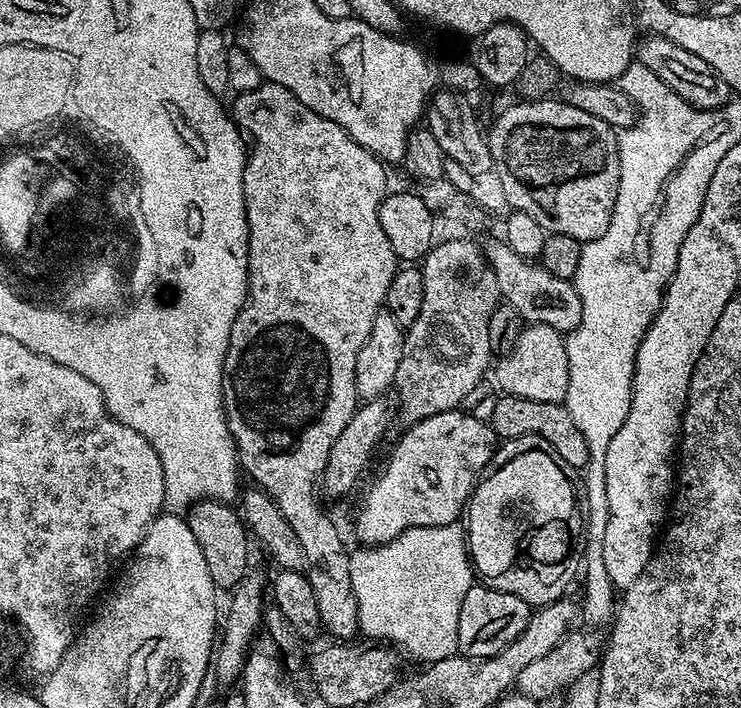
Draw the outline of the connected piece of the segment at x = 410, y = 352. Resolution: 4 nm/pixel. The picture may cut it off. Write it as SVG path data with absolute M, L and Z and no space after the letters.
M472 238L446 241L433 246L422 261L422 271L422 311L412 324L407 325L402 346L402 362L398 362L394 385L399 419L401 416L405 420L403 423L408 426L439 412L457 411L467 401L470 390L481 387L480 379L483 378L484 371L487 368L489 371L490 368L488 356L493 355L490 346L490 314L494 314L497 304L502 300L498 278L484 257L484 249L479 243L476 245Z

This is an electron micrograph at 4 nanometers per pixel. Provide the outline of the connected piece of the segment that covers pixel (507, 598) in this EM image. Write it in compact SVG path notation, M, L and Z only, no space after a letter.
M484 582L473 583L472 588L466 590L466 598L462 598L462 610L458 610L456 647L459 655L477 660L506 650L506 646L526 630L529 615L530 606L522 598L489 588Z

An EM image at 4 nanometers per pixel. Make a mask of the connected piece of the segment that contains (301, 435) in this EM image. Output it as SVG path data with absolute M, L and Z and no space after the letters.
M267 82L259 84L254 90L239 93L235 97L232 108L230 104L230 115L236 122L236 127L250 141L250 151L248 161L244 167L244 205L246 206L246 218L248 219L248 291L244 305L240 307L240 312L234 318L234 326L230 330L230 342L226 350L226 358L224 359L224 369L222 370L222 394L224 395L224 417L228 423L228 429L232 435L232 440L236 444L236 454L238 463L246 473L253 485L259 486L263 491L271 496L272 501L278 506L278 510L286 518L286 522L290 522L290 526L294 530L294 534L298 536L298 546L302 546L302 554L304 555L304 567L302 569L304 576L310 582L310 586L314 590L314 602L318 606L318 618L325 633L336 636L337 641L348 642L353 639L352 635L360 632L360 619L358 618L358 598L354 598L354 586L350 582L350 552L344 549L344 540L340 537L340 532L336 529L336 524L330 517L324 513L324 508L320 505L321 497L318 495L318 485L320 483L320 475L324 472L326 466L326 458L330 458L330 446L334 446L334 438L338 438L338 434L342 434L342 430L346 426L346 422L350 422L350 418L356 412L358 407L358 397L356 394L356 383L354 382L354 366L356 365L356 355L358 350L366 342L366 338L370 338L370 326L374 326L374 318L384 308L384 299L386 298L386 290L390 290L390 282L394 278L398 267L398 261L394 250L390 246L390 242L386 238L386 233L382 231L382 222L380 221L380 204L384 201L388 188L388 176L384 161L380 160L370 150L366 150L362 146L358 146L358 142L354 142L354 138L350 138L350 134L342 126L338 126L338 122L334 122L330 118L326 118L322 114L318 114L310 106L306 106L302 102L298 102L298 98L294 98L294 94L290 94L290 90L286 90L277 84L269 84Z

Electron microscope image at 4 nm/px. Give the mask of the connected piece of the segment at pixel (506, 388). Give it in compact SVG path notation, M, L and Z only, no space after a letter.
M528 324L518 334L518 342L509 352L503 353L500 360L495 361L496 380L500 383L500 392L530 398L534 402L561 403L567 397L568 383L570 382L570 366L564 345L565 337L550 326Z

